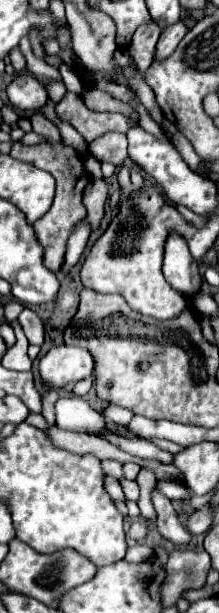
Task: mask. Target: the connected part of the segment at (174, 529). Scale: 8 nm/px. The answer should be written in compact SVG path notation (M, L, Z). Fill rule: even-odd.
M153 490L153 504L157 510L157 530L165 540L171 540L173 544L189 544L191 534L189 530L179 522L177 512L173 504L159 492Z

